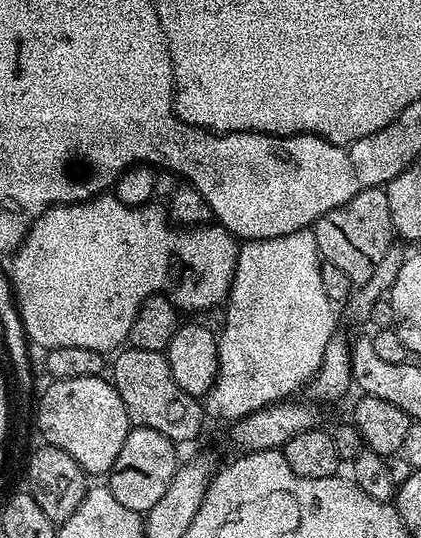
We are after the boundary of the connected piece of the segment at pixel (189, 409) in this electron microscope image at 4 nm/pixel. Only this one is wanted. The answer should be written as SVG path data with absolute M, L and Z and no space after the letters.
M126 347L115 352L113 357L112 384L124 403L124 411L128 411L131 426L160 431L160 435L175 443L194 441L201 435L203 402L188 395L188 391L184 391L184 387L180 387L180 383L172 379L172 371L166 362L165 352L140 351Z

